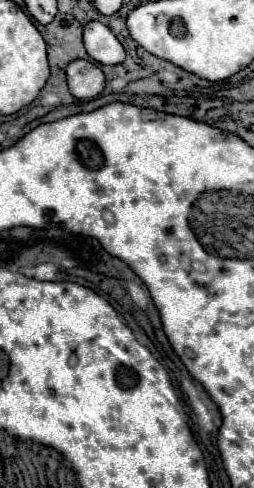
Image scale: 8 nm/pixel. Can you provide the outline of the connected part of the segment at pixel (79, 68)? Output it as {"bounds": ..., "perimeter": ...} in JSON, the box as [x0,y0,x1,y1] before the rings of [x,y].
{"bounds":[67,60,105,100],"perimeter":[[[73,60],[67,66],[67,84],[69,92],[79,100],[97,98],[103,90],[105,76],[101,68],[91,60]]]}

